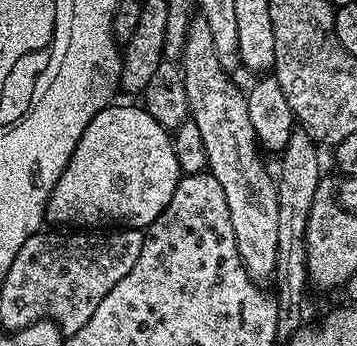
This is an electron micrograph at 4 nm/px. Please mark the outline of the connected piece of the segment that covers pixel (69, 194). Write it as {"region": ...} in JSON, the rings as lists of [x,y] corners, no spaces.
{"region":[[[113,103],[101,113],[96,113],[90,127],[86,127],[48,201],[46,217],[49,222],[57,221],[60,227],[88,227],[91,221],[104,221],[109,217],[116,221],[112,223],[117,226],[144,231],[154,223],[154,219],[158,219],[158,215],[162,215],[166,203],[170,203],[182,174],[169,130],[160,126],[139,104],[120,104]]]}

